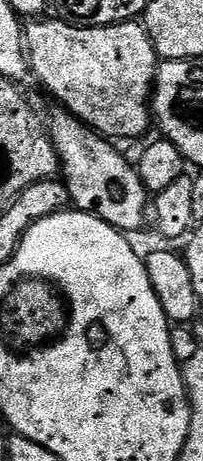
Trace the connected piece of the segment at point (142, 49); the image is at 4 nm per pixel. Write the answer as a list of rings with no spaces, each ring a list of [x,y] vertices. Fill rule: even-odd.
[[[35,19],[26,26],[25,44],[27,46],[27,55],[29,58],[29,69],[57,100],[60,101],[62,108],[66,112],[72,113],[74,117],[78,117],[85,125],[90,125],[97,133],[103,134],[108,139],[116,139],[115,137],[139,137],[146,131],[150,125],[153,125],[153,90],[155,87],[155,74],[159,72],[161,58],[155,52],[155,44],[151,41],[151,36],[147,34],[146,29],[138,20],[123,21],[120,25],[102,25],[101,27],[93,27],[92,25],[80,25],[72,23],[70,20],[63,21],[39,21],[43,19]]]

